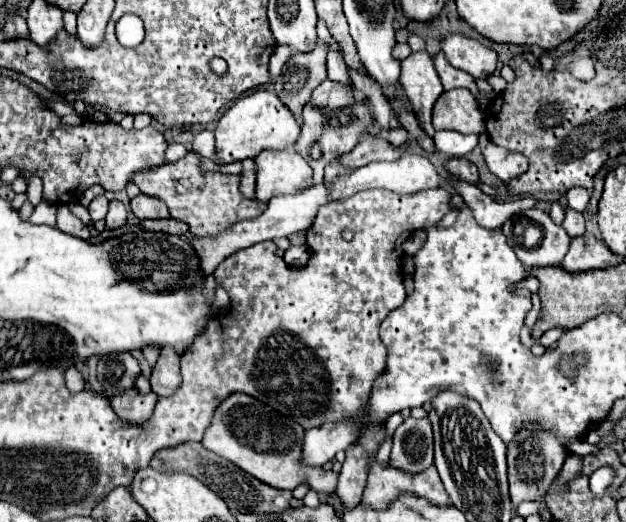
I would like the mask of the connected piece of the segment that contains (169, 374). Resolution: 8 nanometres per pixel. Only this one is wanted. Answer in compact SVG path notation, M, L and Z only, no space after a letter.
M164 348L160 352L160 358L156 362L156 366L152 368L152 376L150 376L150 386L152 386L152 392L158 394L160 398L162 396L172 396L182 378L180 378L180 356L176 356L174 350L168 350Z

